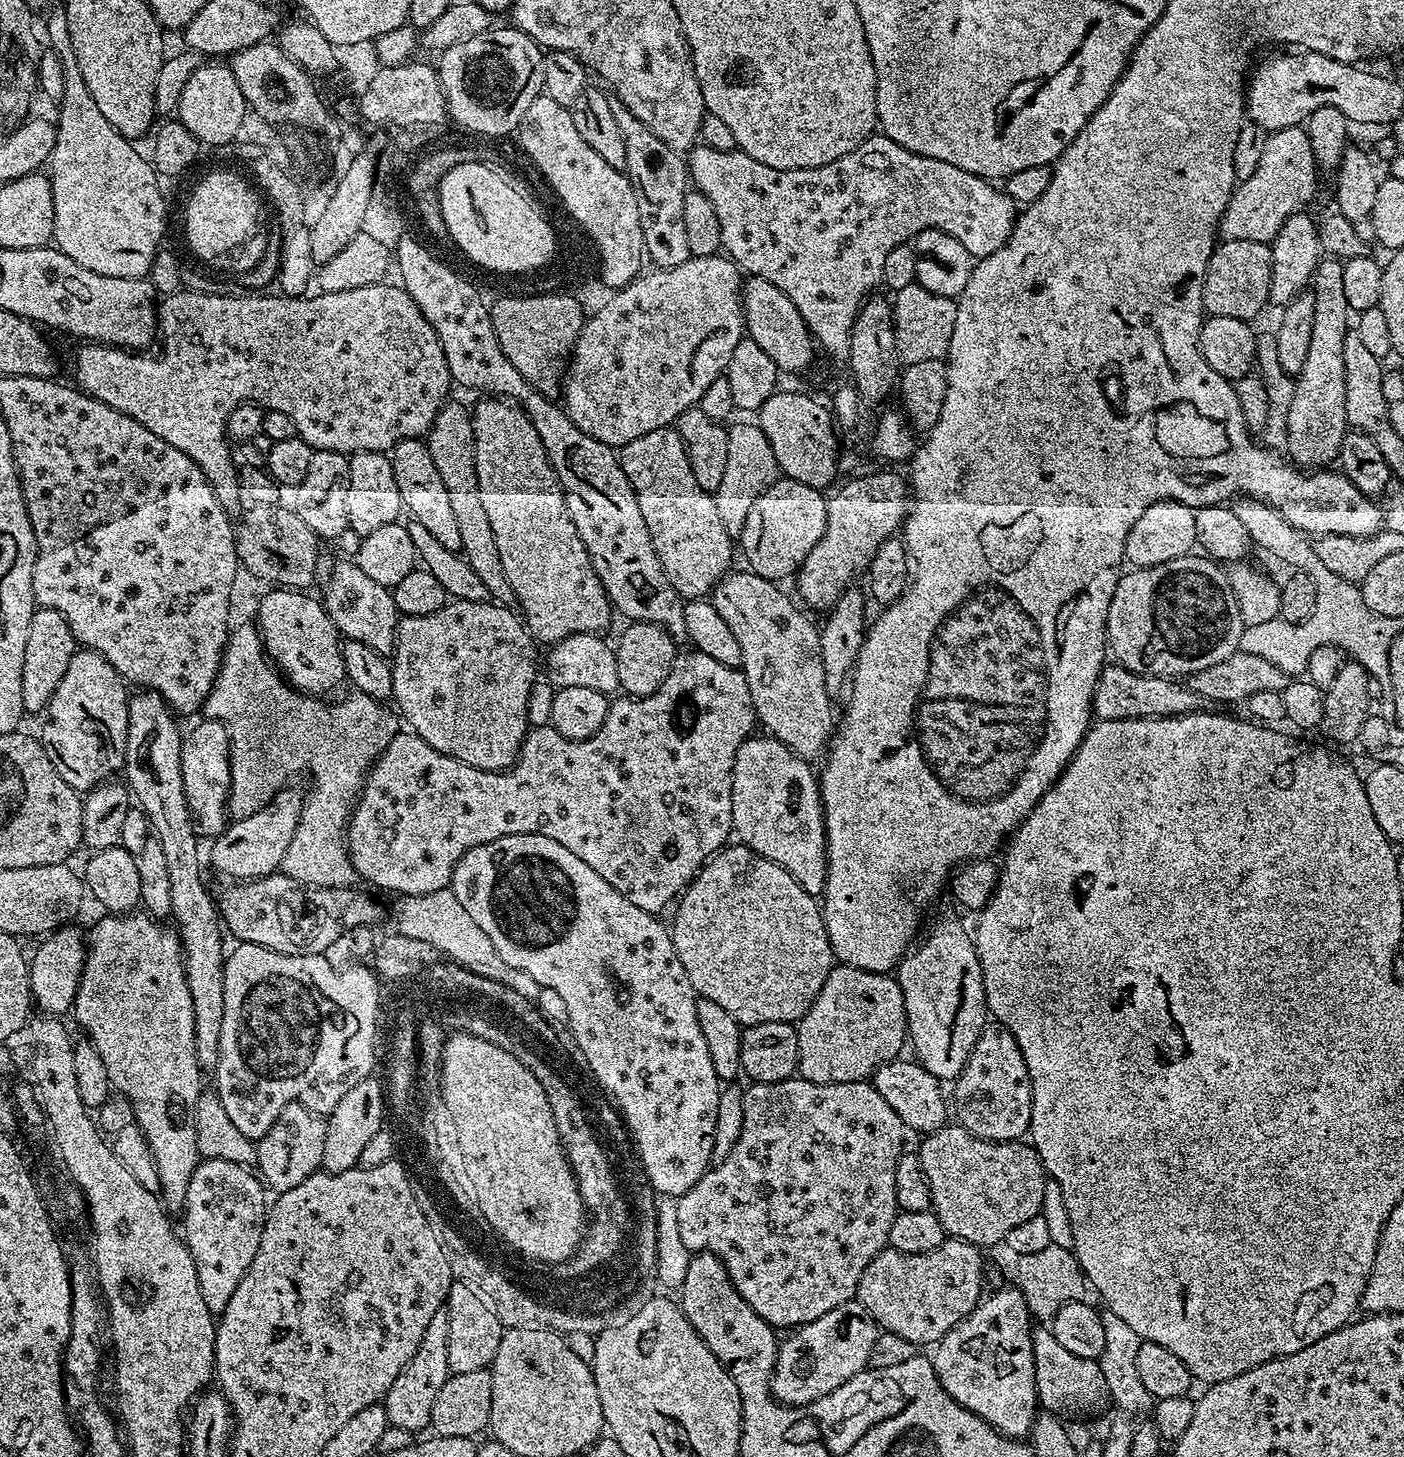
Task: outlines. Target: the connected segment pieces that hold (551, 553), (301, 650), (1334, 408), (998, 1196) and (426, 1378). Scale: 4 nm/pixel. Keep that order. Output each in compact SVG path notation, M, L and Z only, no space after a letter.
M500 398L481 400L484 401L477 408L473 407L471 414L482 503L494 530L498 558L502 558L502 570L512 587L513 597L519 600L520 596L519 611L528 612L528 631L541 645L553 646L561 637L577 635L585 630L602 630L600 628L608 624L610 613L608 595L600 586L598 574L592 572L590 558L584 555L574 522L568 516L560 483L552 471L550 458L544 453L542 438L536 436L534 422L528 420L528 415L515 402L505 402Z
M277 587L268 590L260 604L258 630L267 655L284 678L301 694L321 698L346 680L342 635L331 621L323 603L304 590Z
M1324 258L1312 275L1310 291L1314 294L1314 327L1306 362L1294 378L1293 384L1296 385L1288 400L1287 455L1297 466L1331 465L1328 463L1339 457L1342 438L1350 431L1346 418L1346 366L1342 362L1344 336L1350 331L1350 309L1346 302L1346 285L1342 283L1343 269L1341 261Z
M945 1123L937 1132L929 1132L918 1147L920 1169L930 1188L931 1211L942 1222L945 1233L953 1240L964 1240L987 1250L991 1244L999 1245L1021 1222L1040 1215L1043 1191L1049 1180L1044 1161L1031 1143L1018 1140L983 1140L970 1134L961 1124Z
M442 1307L426 1325L426 1334L422 1334L422 1342L418 1342L418 1350L414 1354L414 1358L410 1358L410 1362L404 1367L402 1374L398 1374L398 1378L394 1378L394 1386L390 1386L390 1390L383 1398L382 1403L391 1427L420 1434L431 1425L430 1410L434 1410L438 1390L442 1390L442 1386L446 1386L450 1375L448 1370L449 1346L450 1314L447 1307Z

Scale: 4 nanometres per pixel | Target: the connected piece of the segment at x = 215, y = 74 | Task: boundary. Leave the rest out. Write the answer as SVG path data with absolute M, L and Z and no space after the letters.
M204 62L190 74L190 82L182 86L180 101L176 103L175 115L182 126L186 126L201 145L217 146L230 143L241 135L240 127L244 124L244 112L249 111L249 106L244 100L242 86L238 86L238 78L233 74L231 67L224 62Z

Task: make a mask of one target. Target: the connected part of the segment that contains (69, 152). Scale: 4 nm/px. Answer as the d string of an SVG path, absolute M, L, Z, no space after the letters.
M56 6L48 16L47 47L58 54L62 62L62 86L65 88L58 101L60 120L55 121L56 141L50 161L54 204L52 240L55 247L74 258L78 266L94 270L94 274L106 274L110 278L147 277L156 253L165 243L164 223L168 220L168 208L160 193L158 173L151 160L137 155L131 140L118 134L118 130L102 118L102 110L98 110L82 78L82 70L78 70L78 58L74 58L74 42L70 42L70 25L66 22L63 7Z

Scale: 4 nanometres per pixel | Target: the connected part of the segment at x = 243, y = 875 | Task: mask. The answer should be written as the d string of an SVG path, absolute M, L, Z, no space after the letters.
M285 786L262 810L243 818L236 818L225 827L219 836L211 841L212 864L224 876L233 881L247 882L271 876L283 865L286 850L290 850L290 838L298 830L302 810L306 803L305 793L293 786Z

